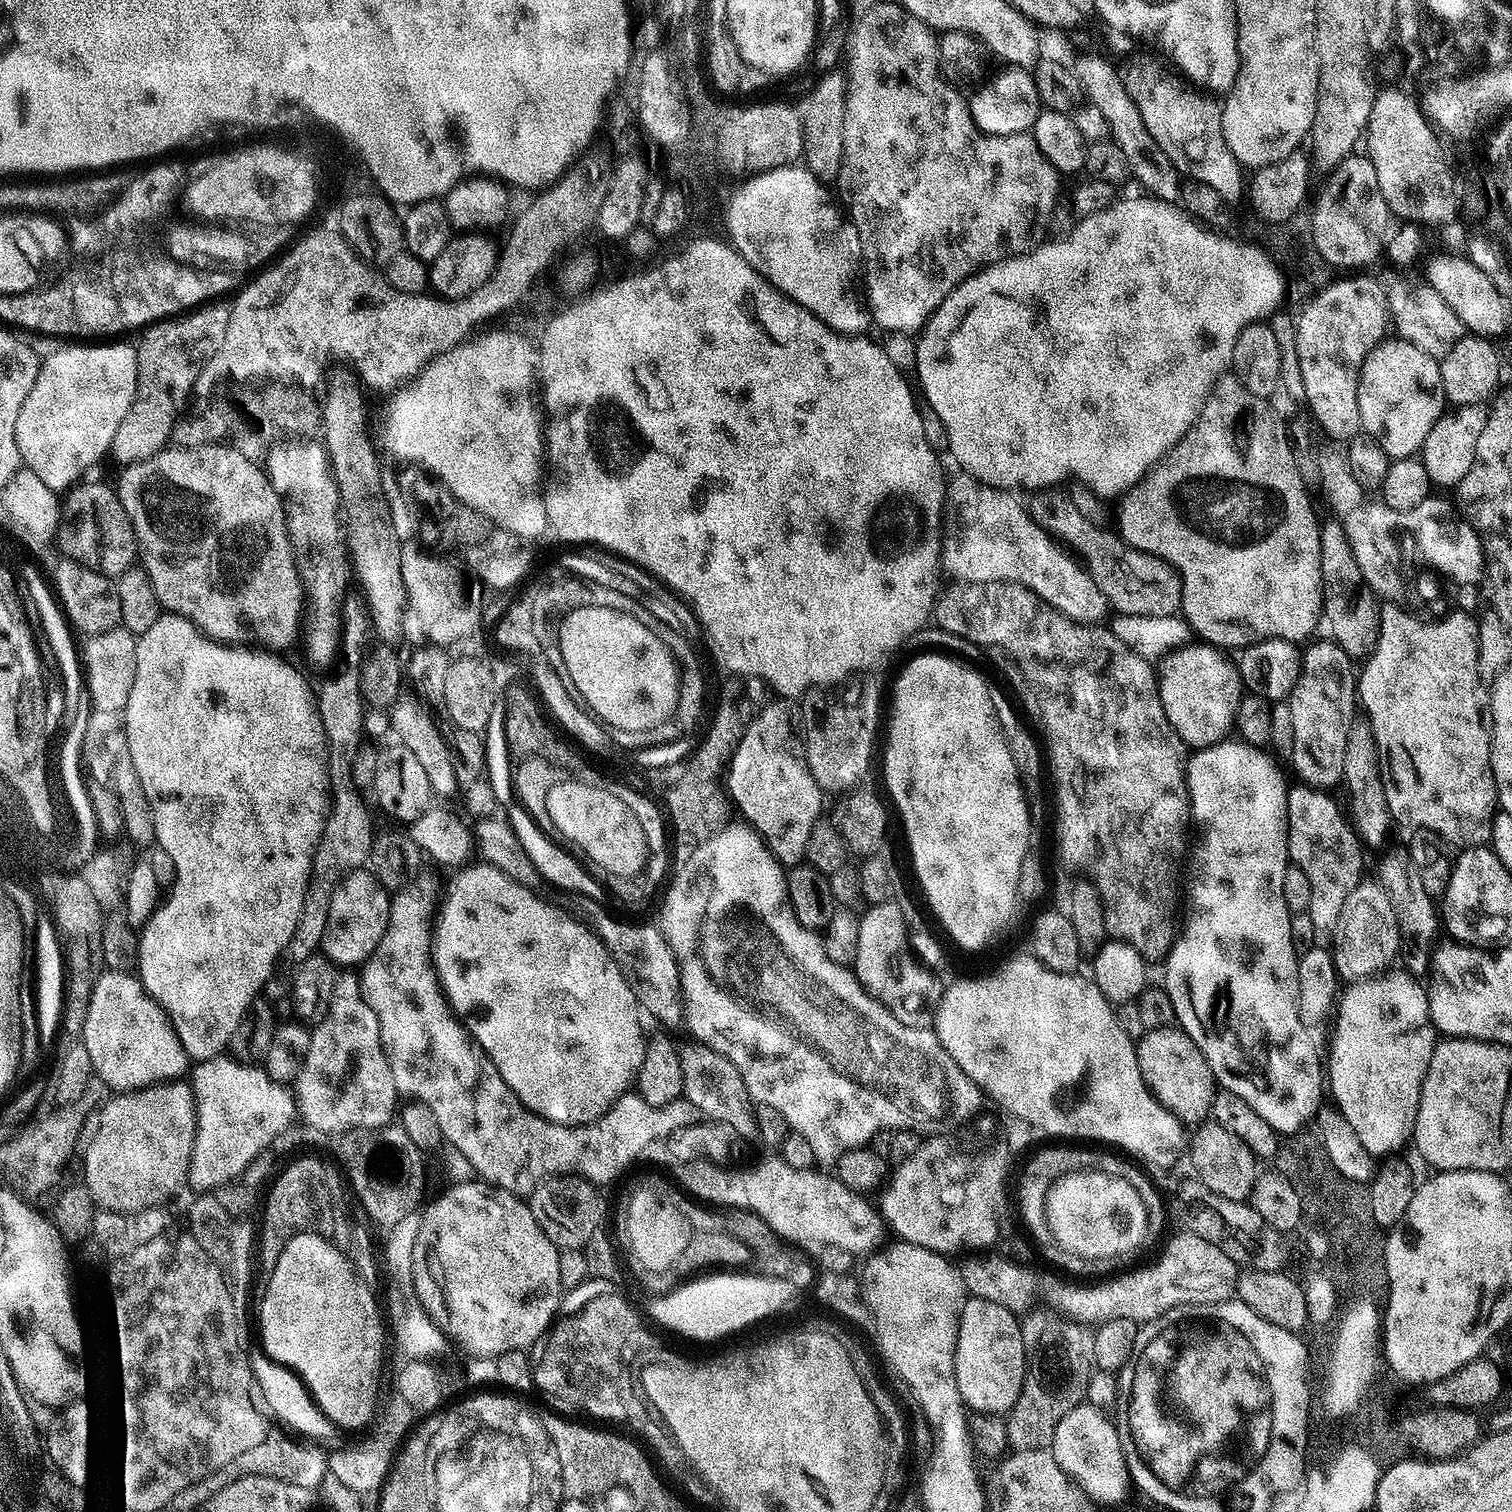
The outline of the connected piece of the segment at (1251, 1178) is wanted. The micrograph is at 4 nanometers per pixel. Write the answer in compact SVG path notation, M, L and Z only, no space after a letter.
M1207 1119L1203 1124L1195 1125L1193 1134L1186 1144L1186 1152L1192 1155L1192 1168L1195 1179L1214 1190L1222 1198L1247 1201L1252 1194L1252 1187L1258 1175L1258 1161L1255 1154L1242 1142L1242 1138L1230 1134L1226 1126L1214 1119Z

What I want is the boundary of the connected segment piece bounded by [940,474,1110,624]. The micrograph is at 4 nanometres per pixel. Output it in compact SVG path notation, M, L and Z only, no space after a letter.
M967 474L959 475L953 480L951 477L946 484L946 523L943 525L940 541L940 567L943 575L952 576L948 578L962 584L990 582L1021 584L1071 620L1076 620L1080 624L1103 621L1104 611L1109 611L1110 605L1102 590L1098 590L1094 578L1090 578L1087 568L1079 559L1069 555L1053 537L1032 521L1025 501L1019 500L1016 497L1019 495L1011 491L992 488L989 484L982 484Z

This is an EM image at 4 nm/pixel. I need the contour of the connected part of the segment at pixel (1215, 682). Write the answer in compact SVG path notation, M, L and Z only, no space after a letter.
M1189 642L1182 648L1175 648L1158 664L1158 679L1160 682L1160 701L1166 718L1170 718L1170 726L1182 738L1185 746L1192 750L1208 748L1219 744L1233 731L1236 723L1236 711L1240 705L1242 685L1240 669L1235 663L1227 660L1225 653L1219 648L1213 648L1203 642Z

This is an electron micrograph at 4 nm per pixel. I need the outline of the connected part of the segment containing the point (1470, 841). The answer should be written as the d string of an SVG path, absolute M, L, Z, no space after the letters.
M1385 603L1380 610L1380 633L1371 656L1363 661L1358 676L1358 704L1363 715L1374 730L1380 759L1380 777L1384 779L1384 793L1388 803L1388 814L1393 821L1405 824L1408 830L1425 828L1434 830L1449 845L1457 849L1479 848L1487 845L1492 838L1492 820L1498 811L1496 783L1492 773L1492 734L1490 731L1490 688L1478 674L1478 650L1480 649L1480 625L1471 612L1452 610L1441 620L1419 620L1403 612L1396 604Z

